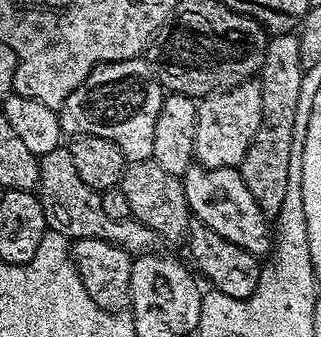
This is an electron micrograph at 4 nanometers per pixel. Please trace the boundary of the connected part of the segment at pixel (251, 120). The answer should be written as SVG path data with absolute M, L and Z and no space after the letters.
M260 79L245 80L234 88L212 92L197 105L195 122L196 163L202 168L237 168L253 141L253 135L259 130L263 114L263 94Z

